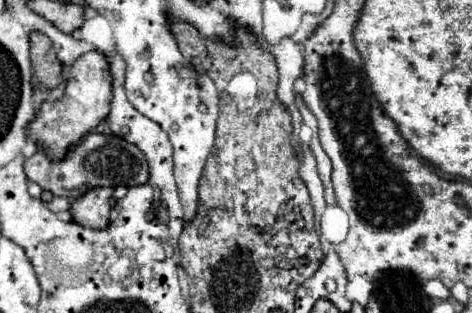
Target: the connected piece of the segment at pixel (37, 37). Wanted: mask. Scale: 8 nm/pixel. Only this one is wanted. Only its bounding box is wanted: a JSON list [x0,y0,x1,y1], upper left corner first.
[31,32,61,88]

